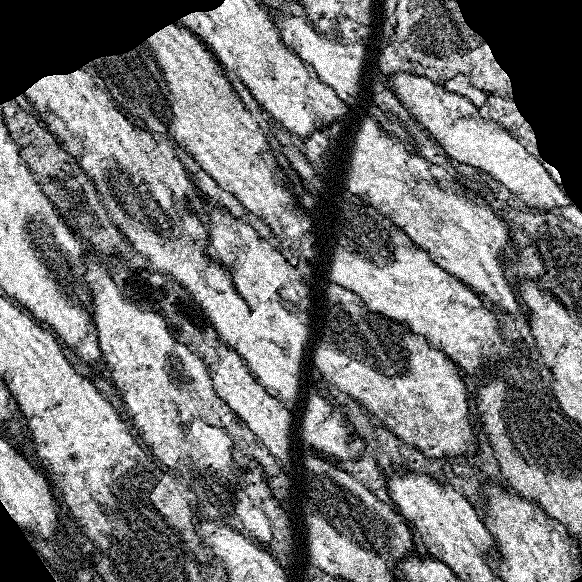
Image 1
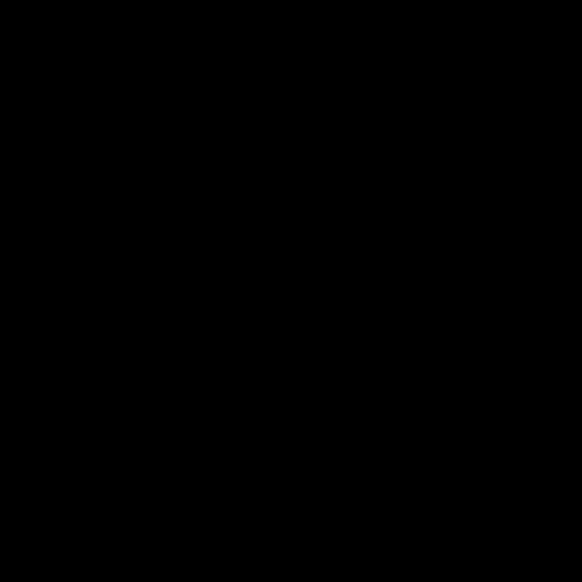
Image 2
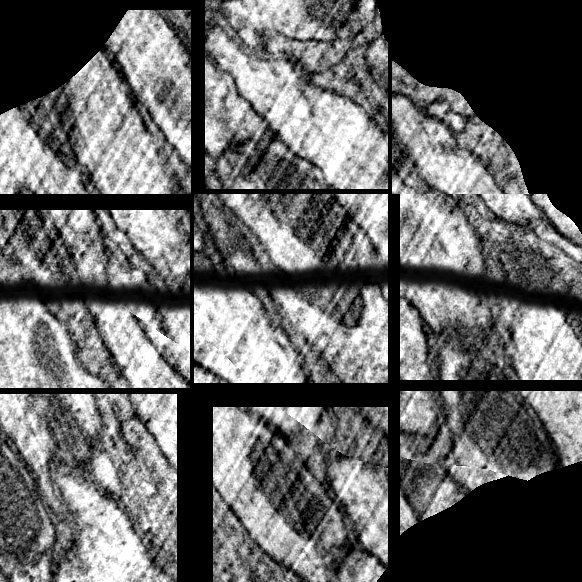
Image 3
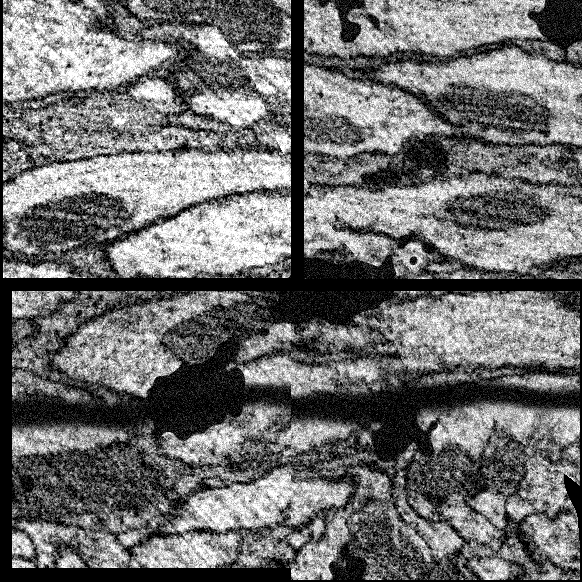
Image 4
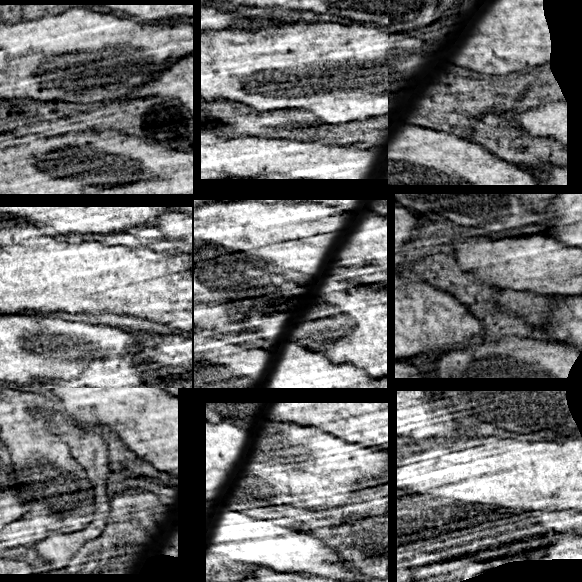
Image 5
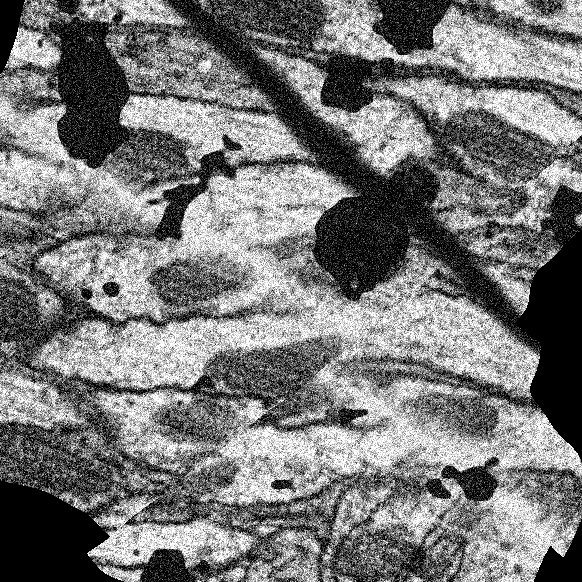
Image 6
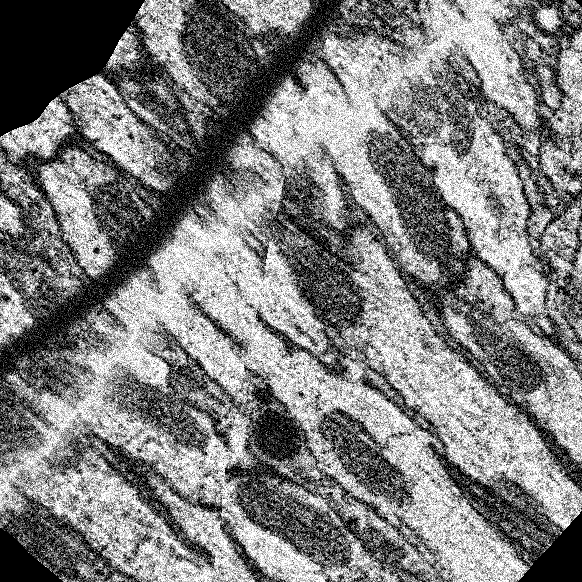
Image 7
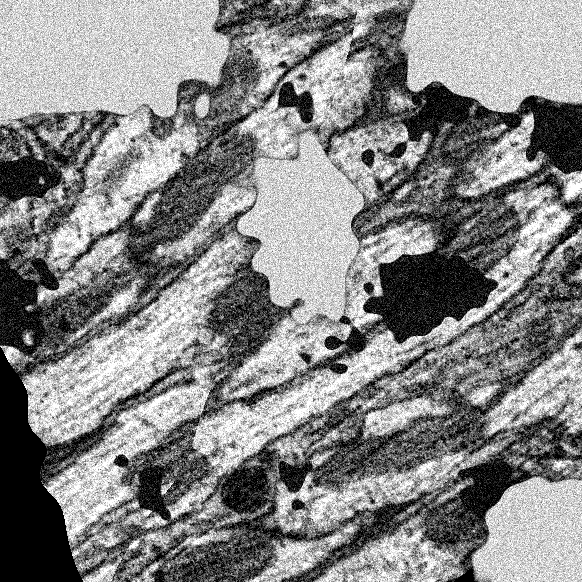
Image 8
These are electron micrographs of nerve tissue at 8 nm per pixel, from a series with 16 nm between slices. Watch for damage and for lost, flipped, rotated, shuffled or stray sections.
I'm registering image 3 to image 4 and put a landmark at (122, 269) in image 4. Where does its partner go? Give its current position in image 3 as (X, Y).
(330, 426)

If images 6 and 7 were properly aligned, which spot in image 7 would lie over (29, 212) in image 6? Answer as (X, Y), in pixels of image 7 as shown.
(162, 138)

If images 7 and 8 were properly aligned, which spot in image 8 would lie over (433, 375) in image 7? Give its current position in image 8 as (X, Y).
(129, 356)

